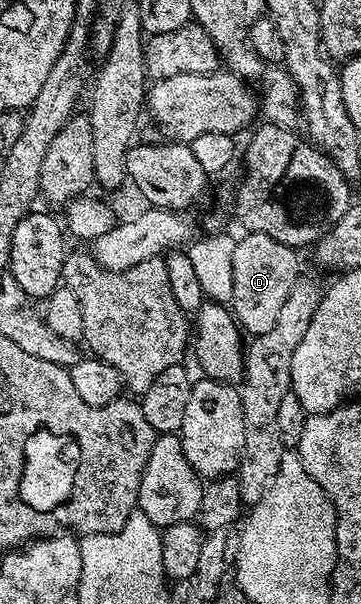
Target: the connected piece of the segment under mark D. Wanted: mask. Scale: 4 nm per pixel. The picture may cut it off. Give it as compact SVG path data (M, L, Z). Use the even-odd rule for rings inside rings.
M251 231L242 236L235 242L235 253L231 253L231 310L238 327L246 336L252 337L268 333L274 327L283 304L287 302L287 293L291 293L291 285L295 285L299 278L298 252L275 241L275 237L267 237L267 233Z

